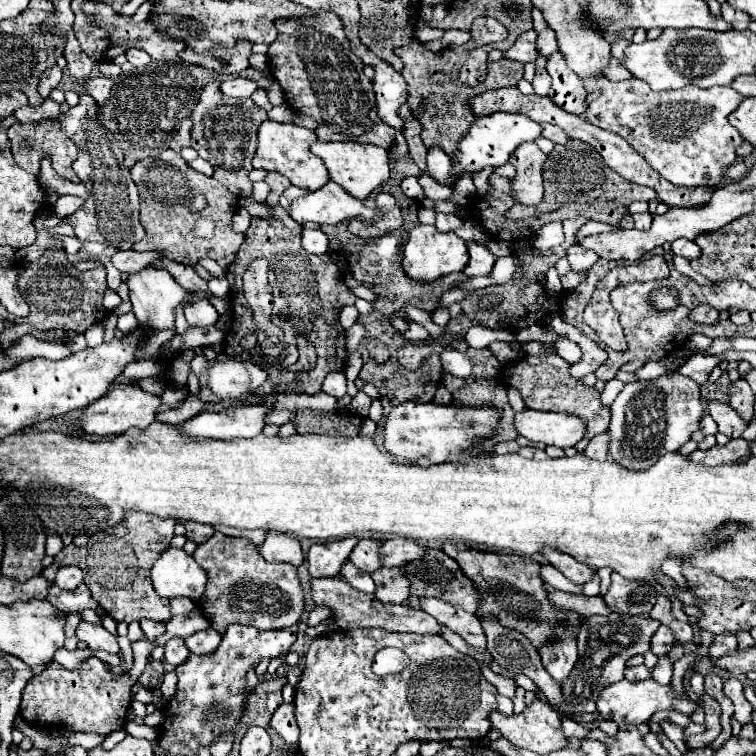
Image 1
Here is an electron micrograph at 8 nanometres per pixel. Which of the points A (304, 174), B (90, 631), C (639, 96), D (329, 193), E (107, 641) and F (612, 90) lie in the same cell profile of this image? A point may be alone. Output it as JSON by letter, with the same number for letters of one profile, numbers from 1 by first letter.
{"A":1,"B":2,"C":3,"D":4,"E":2,"F":3}

